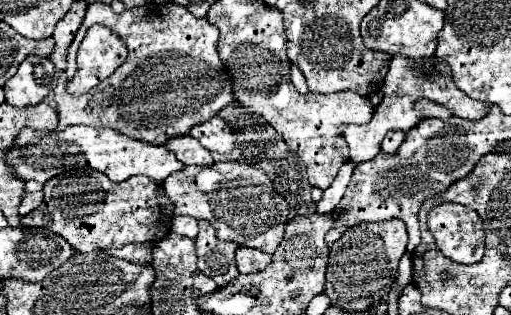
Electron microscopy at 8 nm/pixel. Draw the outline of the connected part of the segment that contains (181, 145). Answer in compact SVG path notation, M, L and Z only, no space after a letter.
M179 135L169 139L169 143L165 143L165 147L169 151L173 151L173 155L183 163L183 165L209 165L213 163L211 153L201 147L201 143L197 139L193 139L191 135Z

